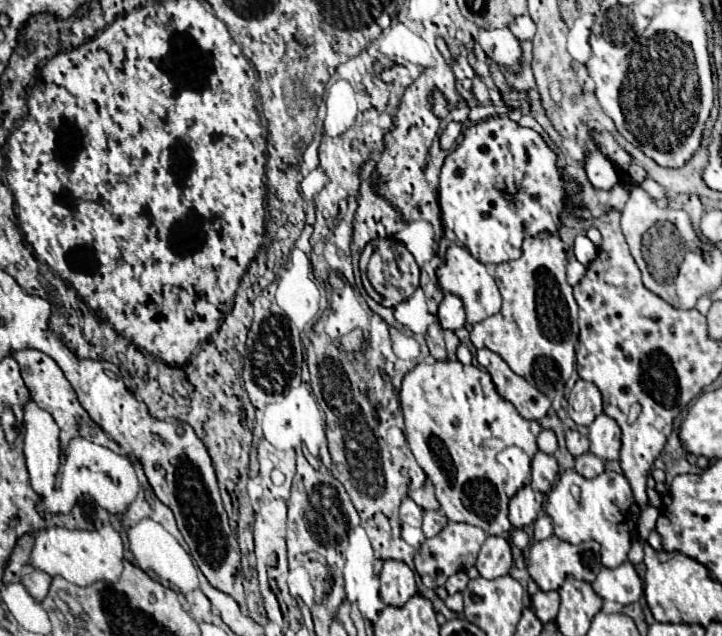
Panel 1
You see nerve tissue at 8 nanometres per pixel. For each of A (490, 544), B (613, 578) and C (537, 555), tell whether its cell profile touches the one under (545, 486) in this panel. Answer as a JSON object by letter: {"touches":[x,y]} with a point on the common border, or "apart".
{"A":"apart","B":"apart","C":"apart"}

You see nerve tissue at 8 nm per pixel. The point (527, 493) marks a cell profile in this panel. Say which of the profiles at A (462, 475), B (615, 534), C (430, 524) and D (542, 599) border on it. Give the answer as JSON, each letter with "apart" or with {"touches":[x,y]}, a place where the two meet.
{"A":{"touches":[507,514]},"B":{"touches":[544,502]},"C":"apart","D":"apart"}

